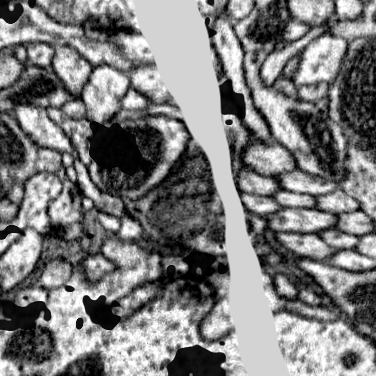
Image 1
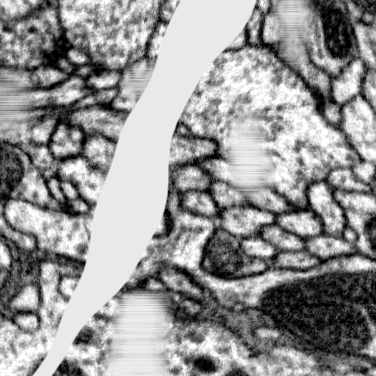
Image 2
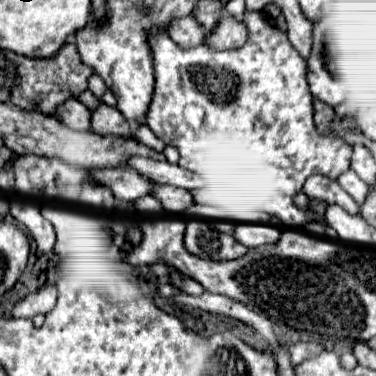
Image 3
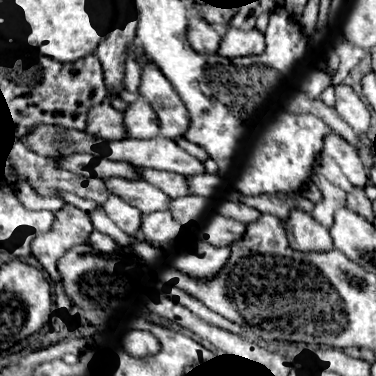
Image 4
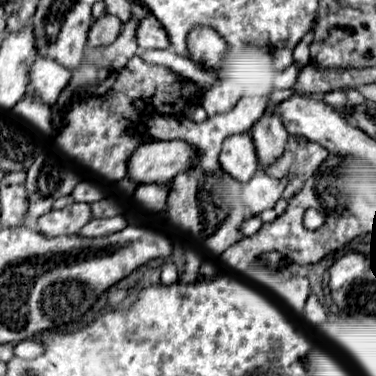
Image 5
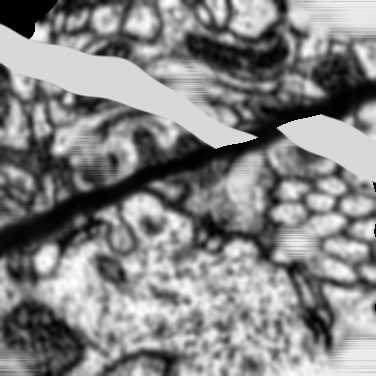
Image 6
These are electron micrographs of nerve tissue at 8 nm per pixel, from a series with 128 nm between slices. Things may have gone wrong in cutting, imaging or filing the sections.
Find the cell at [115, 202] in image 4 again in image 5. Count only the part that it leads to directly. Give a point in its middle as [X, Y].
[268, 133]

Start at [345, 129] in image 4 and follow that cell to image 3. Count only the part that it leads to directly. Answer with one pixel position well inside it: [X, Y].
[324, 115]

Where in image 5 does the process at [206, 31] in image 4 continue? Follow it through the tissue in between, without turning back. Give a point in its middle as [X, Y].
[148, 37]

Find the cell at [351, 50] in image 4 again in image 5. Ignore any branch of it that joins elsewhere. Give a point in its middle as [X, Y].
[47, 79]

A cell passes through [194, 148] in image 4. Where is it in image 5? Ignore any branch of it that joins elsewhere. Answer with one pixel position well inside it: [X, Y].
[222, 97]

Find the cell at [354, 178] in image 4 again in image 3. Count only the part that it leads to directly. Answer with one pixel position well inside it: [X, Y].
[365, 165]

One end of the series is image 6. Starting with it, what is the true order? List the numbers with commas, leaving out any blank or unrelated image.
6, 1, 5, 2, 3, 4

